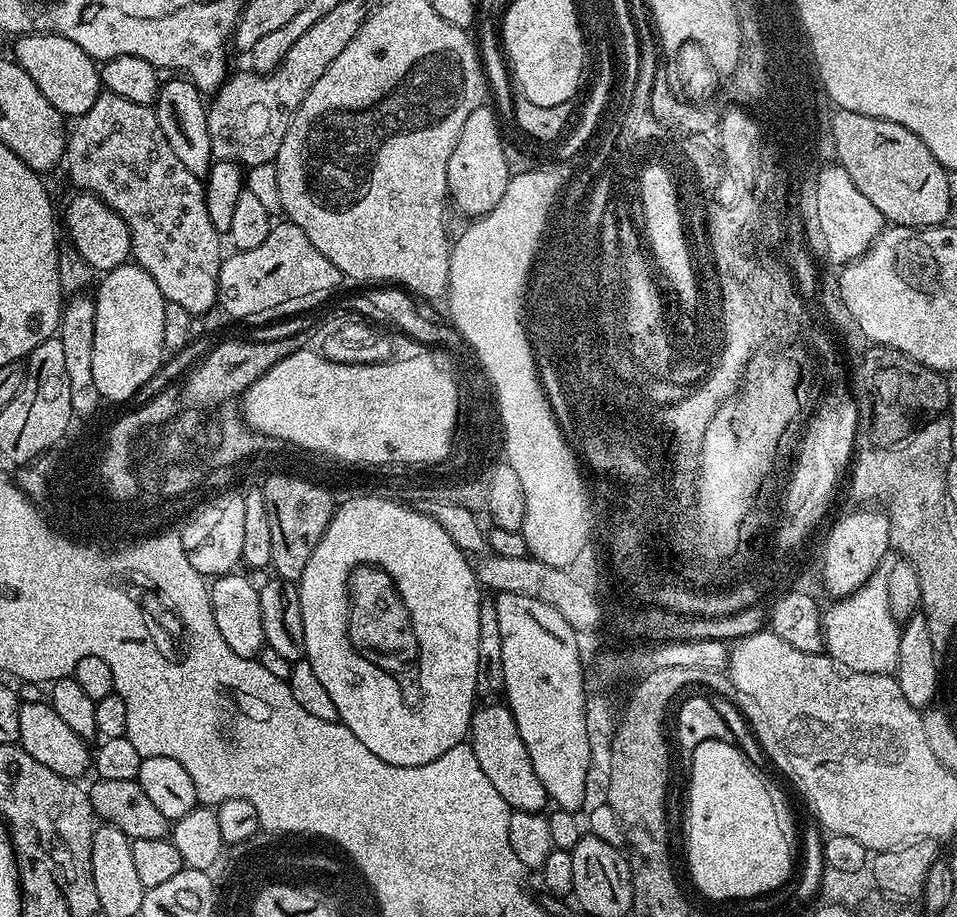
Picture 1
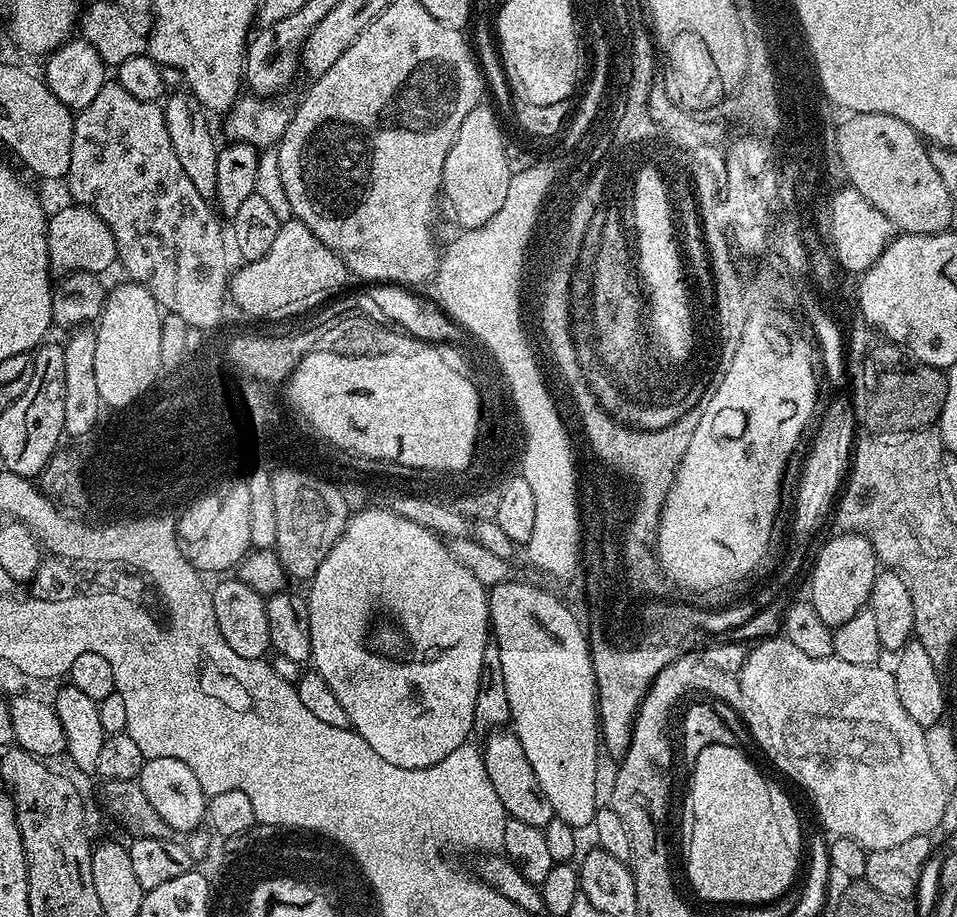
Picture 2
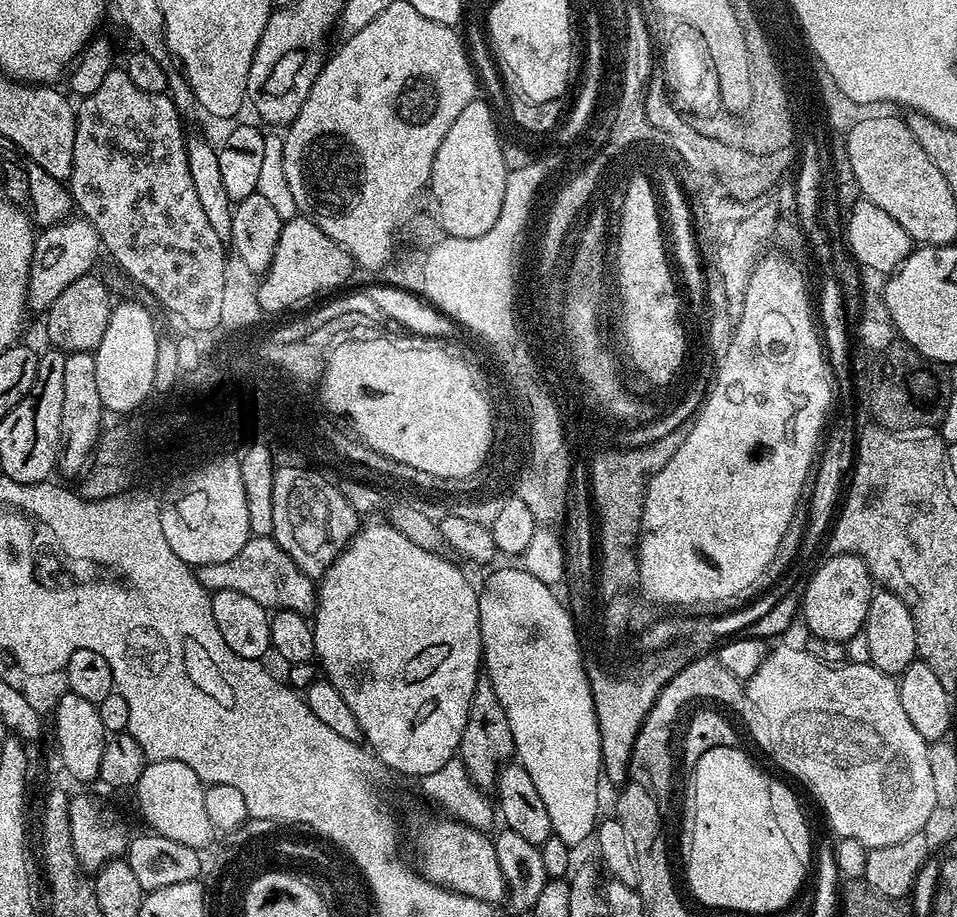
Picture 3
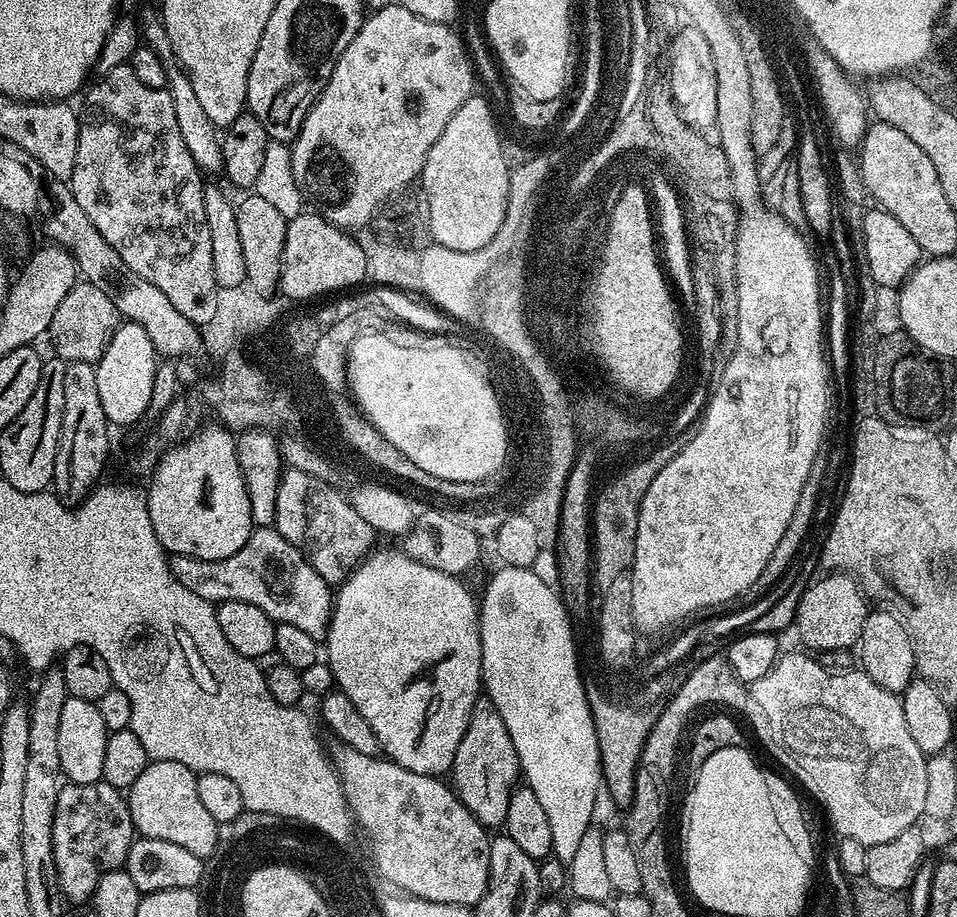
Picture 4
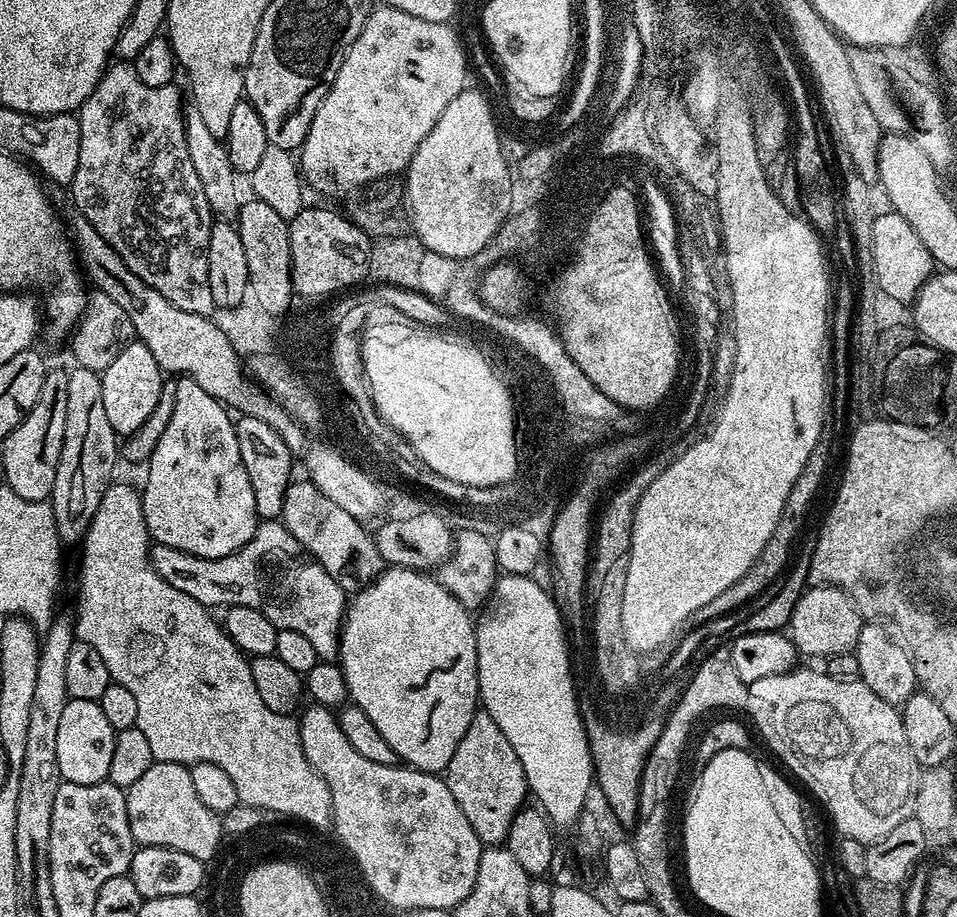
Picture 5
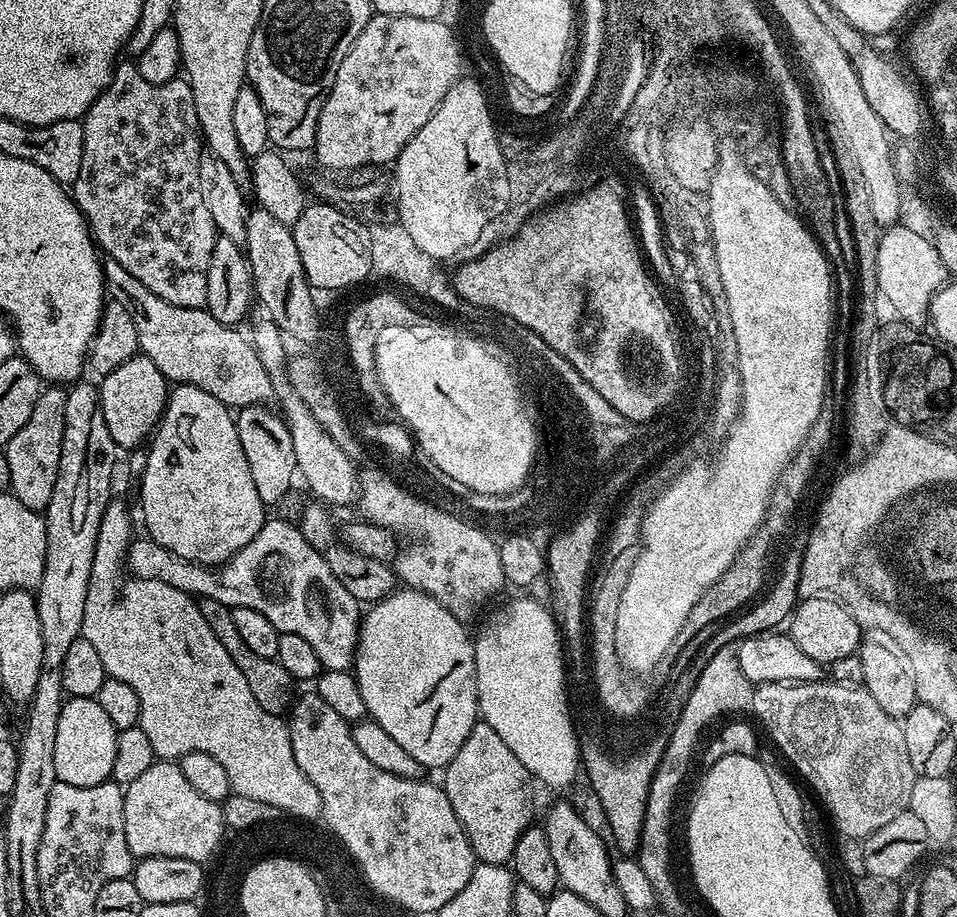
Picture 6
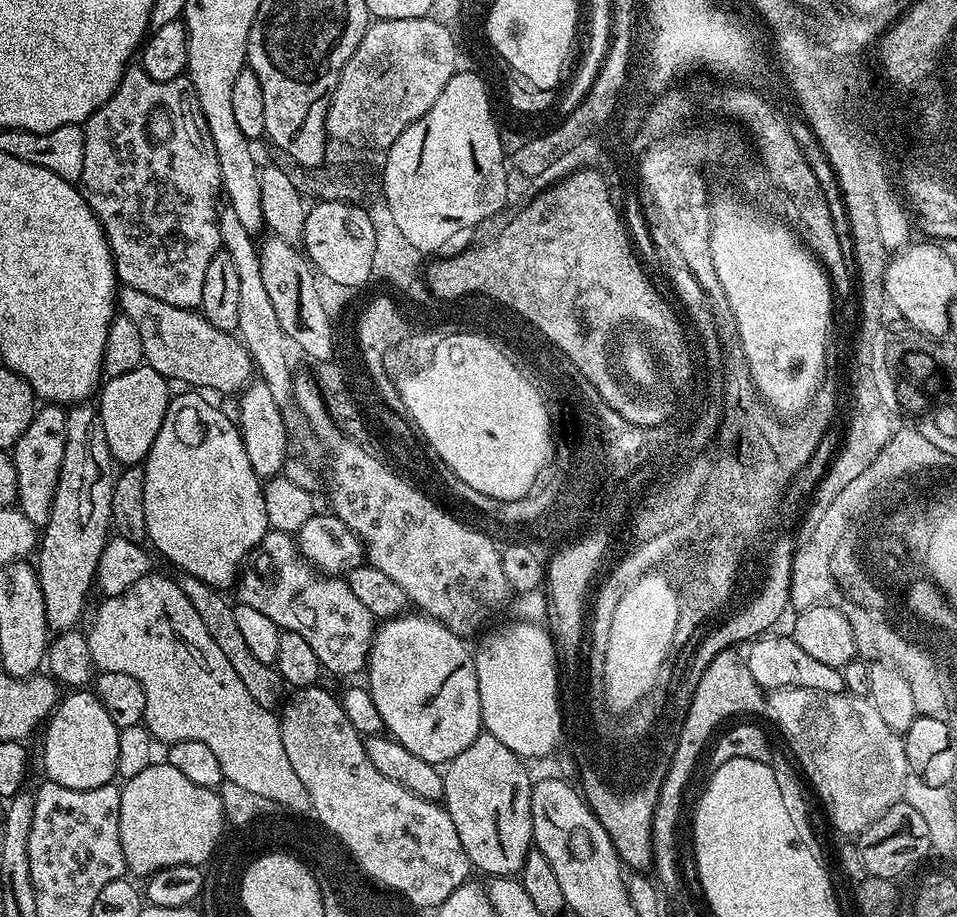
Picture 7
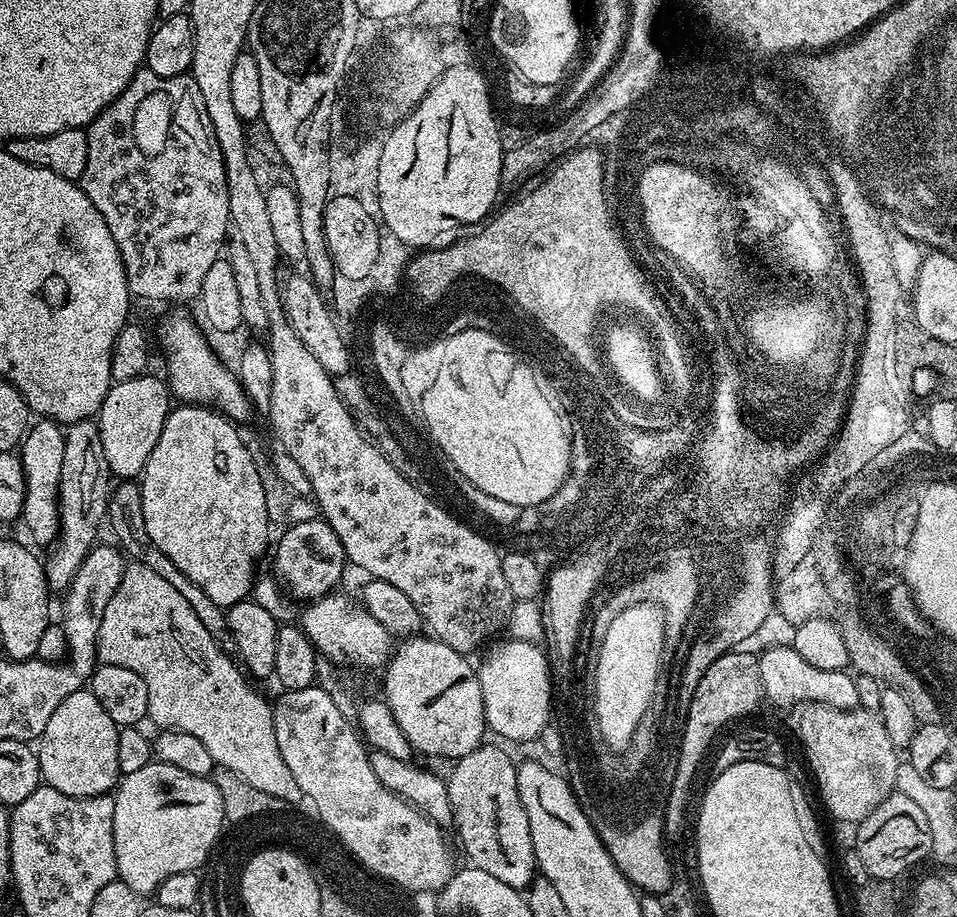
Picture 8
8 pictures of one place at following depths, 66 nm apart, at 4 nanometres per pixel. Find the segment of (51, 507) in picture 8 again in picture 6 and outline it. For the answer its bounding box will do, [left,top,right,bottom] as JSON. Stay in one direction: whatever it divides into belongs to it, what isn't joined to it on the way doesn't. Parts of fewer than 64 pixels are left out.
[3,387,67,513]

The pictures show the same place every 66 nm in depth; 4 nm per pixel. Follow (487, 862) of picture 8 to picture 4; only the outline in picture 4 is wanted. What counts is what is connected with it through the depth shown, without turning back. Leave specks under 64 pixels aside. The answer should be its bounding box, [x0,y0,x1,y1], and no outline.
[451,698,522,830]

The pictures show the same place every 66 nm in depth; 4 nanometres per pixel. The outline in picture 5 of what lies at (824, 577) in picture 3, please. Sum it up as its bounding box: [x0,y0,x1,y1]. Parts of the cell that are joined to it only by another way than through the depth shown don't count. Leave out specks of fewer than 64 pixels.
[790,586,861,658]

